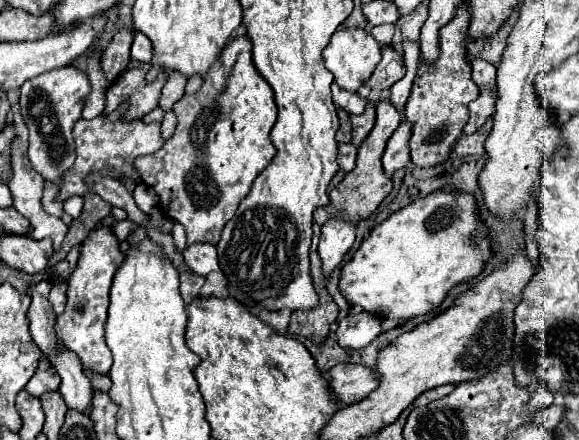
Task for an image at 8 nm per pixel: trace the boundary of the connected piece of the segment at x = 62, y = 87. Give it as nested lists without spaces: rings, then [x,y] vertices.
[[[74,65],[48,71],[22,85],[20,109],[22,109],[24,123],[30,129],[28,159],[46,181],[52,181],[52,183],[60,181],[64,171],[68,171],[74,163],[76,155],[74,155],[72,127],[82,117],[82,109],[88,93],[90,93],[88,75],[86,71],[80,71]]]

